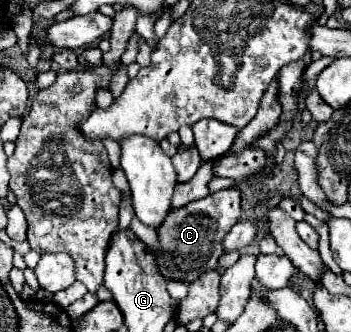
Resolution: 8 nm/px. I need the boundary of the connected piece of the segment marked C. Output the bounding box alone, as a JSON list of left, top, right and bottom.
[155,189,241,281]

